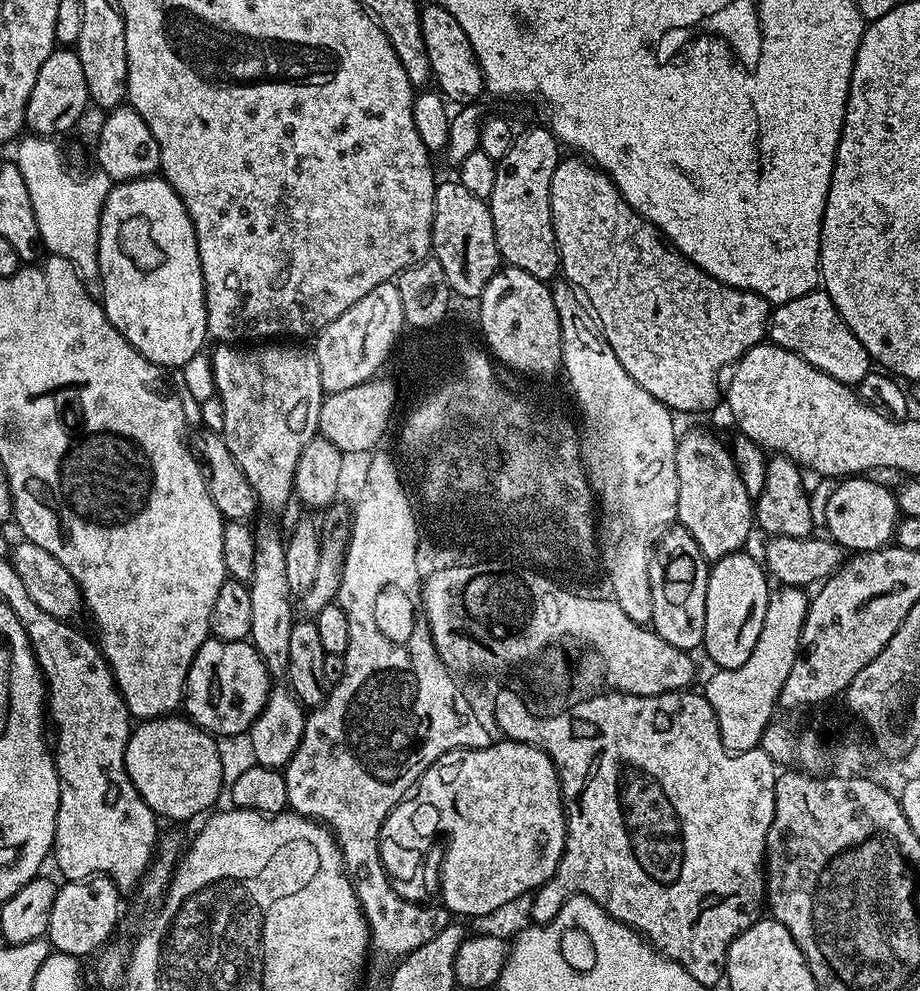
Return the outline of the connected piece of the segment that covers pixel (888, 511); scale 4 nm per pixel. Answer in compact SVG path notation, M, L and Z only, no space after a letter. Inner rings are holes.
M860 474L841 479L837 483L840 485L829 494L828 501L824 504L827 535L852 554L889 547L896 535L896 526L902 519L895 491L872 479L876 478L865 478Z

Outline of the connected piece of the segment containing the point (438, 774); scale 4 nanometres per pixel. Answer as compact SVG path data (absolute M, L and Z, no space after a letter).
M500 738L497 741L497 744L496 741L489 742L485 748L455 748L442 754L442 758L433 762L416 781L416 787L411 795L401 800L399 806L384 819L384 825L380 831L381 839L388 844L392 842L394 837L399 837L407 842L415 840L417 843L424 844L424 841L430 841L428 839L430 826L447 829L448 835L451 837L451 847L444 849L444 861L441 864L438 882L440 882L440 896L444 899L441 900L443 907L455 915L457 912L460 916L488 916L491 912L496 912L499 908L514 903L519 896L526 895L525 897L527 897L529 894L535 893L556 875L556 867L560 864L560 859L564 853L564 834L566 831L564 798L560 795L560 779L556 773L554 762L541 748L535 748L533 744L514 742L507 738Z

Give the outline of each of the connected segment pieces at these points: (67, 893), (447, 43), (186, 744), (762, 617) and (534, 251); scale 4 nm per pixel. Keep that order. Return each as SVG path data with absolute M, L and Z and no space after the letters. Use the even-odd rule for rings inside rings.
M98 875L87 880L61 883L56 889L54 910L50 910L50 926L46 937L48 943L55 951L81 958L103 949L113 939L112 931L120 920L120 896L121 889L109 876Z
M432 2L432 4L428 5L425 3L420 10L420 25L422 26L422 39L426 42L426 54L430 54L432 79L444 99L456 106L479 101L481 99L479 96L485 95L486 92L484 75L480 69L478 58L470 46L470 38L466 38L466 30L462 30L462 26L458 26L458 22L454 19L454 14L450 14L450 10L446 10L438 2Z
M169 714L158 720L145 720L133 727L128 738L124 759L126 774L157 817L164 819L165 816L168 820L203 817L219 798L220 791L226 788L224 760L216 744L219 744L217 737L183 715Z
M748 550L731 552L726 554L722 559L715 561L708 569L708 581L706 582L706 630L704 631L704 642L702 652L705 652L714 663L717 664L717 669L727 670L729 668L737 668L742 666L742 662L746 662L746 658L750 658L750 653L754 650L754 646L758 642L758 634L762 634L762 622L766 622L766 606L770 595L770 576L765 571L765 566L759 559L752 557Z
M547 127L521 131L514 146L510 146L510 154L496 165L494 190L487 201L501 261L518 270L526 270L526 274L534 274L534 278L545 282L560 272L560 251L554 238L550 206L550 182L562 159L560 151L561 145Z

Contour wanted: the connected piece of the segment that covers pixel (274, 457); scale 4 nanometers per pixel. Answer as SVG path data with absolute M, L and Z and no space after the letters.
M264 342L259 346L220 344L211 349L216 395L226 410L226 426L222 433L230 454L238 462L242 474L250 482L259 507L280 508L294 496L292 483L302 450L320 431L320 411L325 398L315 351L295 348L292 342Z

